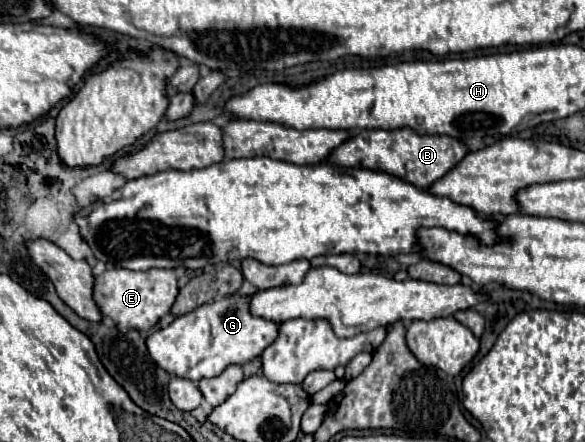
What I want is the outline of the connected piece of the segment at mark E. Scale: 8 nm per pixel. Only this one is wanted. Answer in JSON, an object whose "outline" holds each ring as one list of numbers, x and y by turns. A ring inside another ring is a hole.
{"outline":[[108,269,104,275,96,277,94,297,104,317,114,319,120,331,126,329,148,331,150,327,154,327,154,323,158,323,160,317,170,313,178,297,178,275,174,269,148,269,148,271]]}

